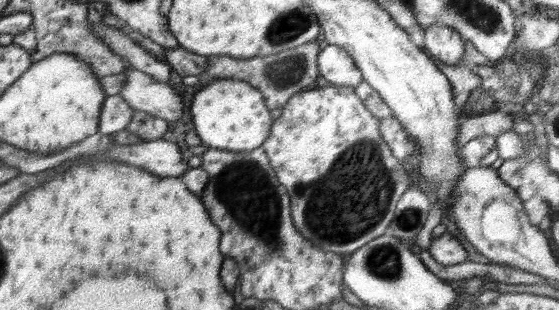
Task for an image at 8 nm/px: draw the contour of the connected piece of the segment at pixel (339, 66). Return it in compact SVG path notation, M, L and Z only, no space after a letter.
M328 44L320 50L317 64L319 75L334 85L355 88L362 83L362 72L356 67L350 54L342 47Z

